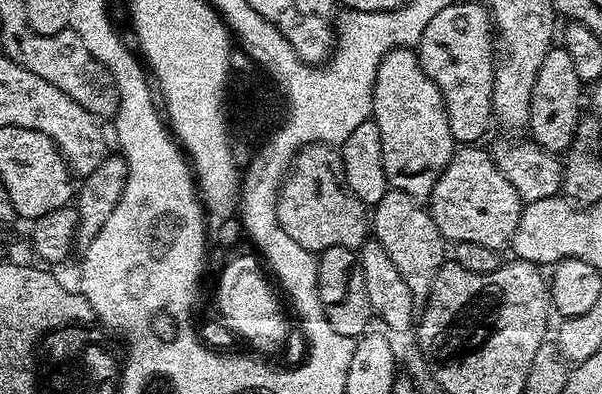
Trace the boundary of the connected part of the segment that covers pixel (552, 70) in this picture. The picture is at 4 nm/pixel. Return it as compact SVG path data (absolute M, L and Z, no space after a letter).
M555 45L548 56L544 56L544 64L540 64L540 72L536 72L536 84L532 84L529 137L551 154L561 155L573 146L578 119L583 114L584 83L580 76L576 76L576 68L572 68L572 56L568 56L565 46Z

